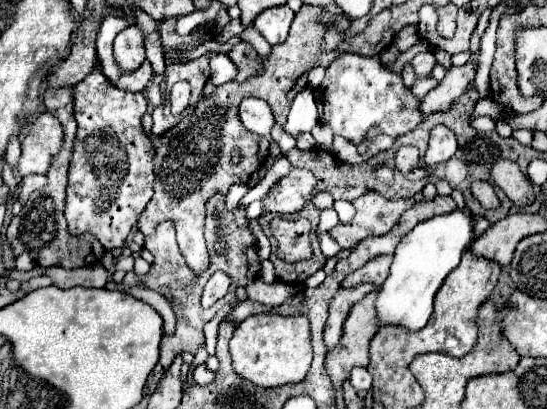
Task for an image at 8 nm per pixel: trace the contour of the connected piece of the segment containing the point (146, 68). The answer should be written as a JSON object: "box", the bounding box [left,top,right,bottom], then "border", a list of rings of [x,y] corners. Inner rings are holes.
{"box":[117,60,153,92],"border":[[[145,60],[139,70],[125,72],[121,76],[121,82],[117,82],[117,88],[129,90],[129,92],[145,92],[145,88],[149,86],[151,78],[153,78],[153,68],[151,68],[151,62]]]}

